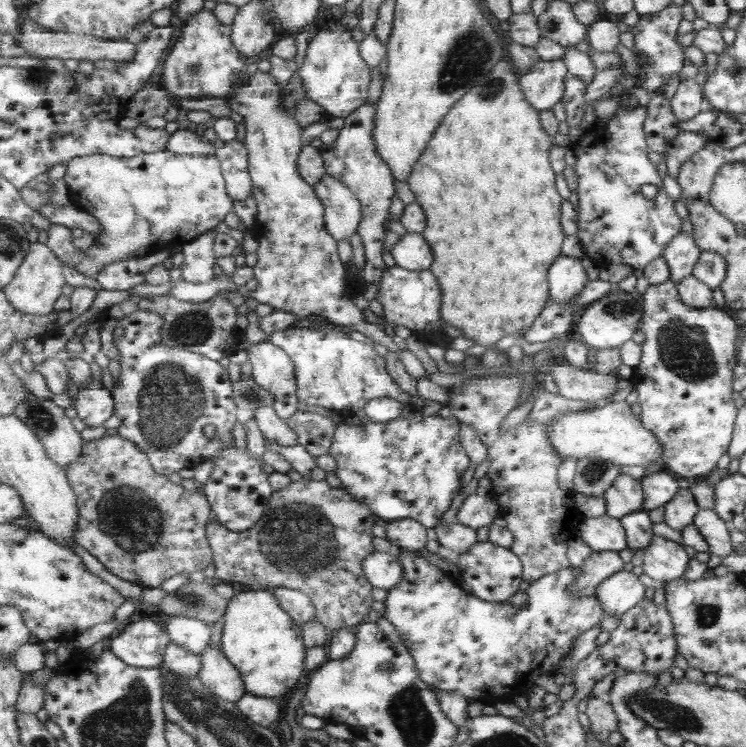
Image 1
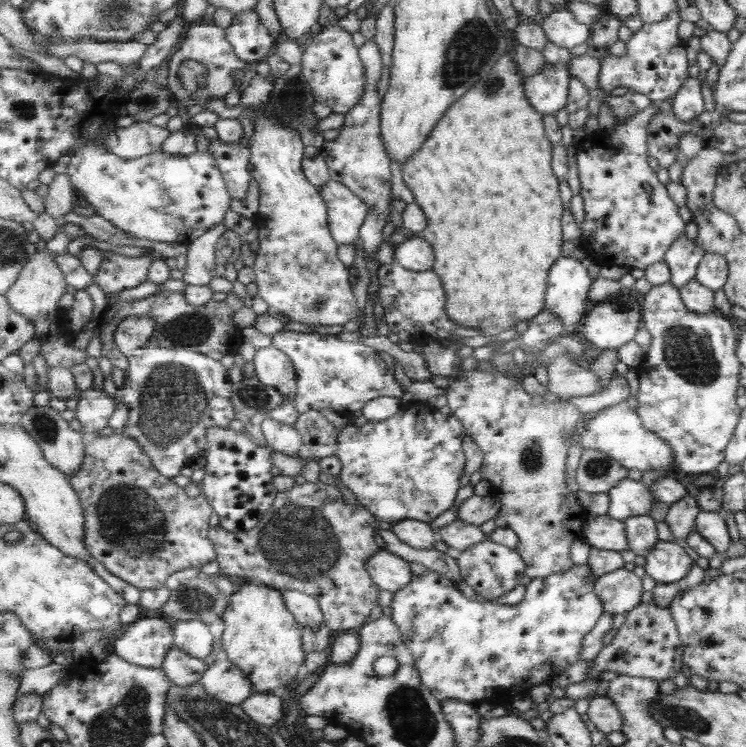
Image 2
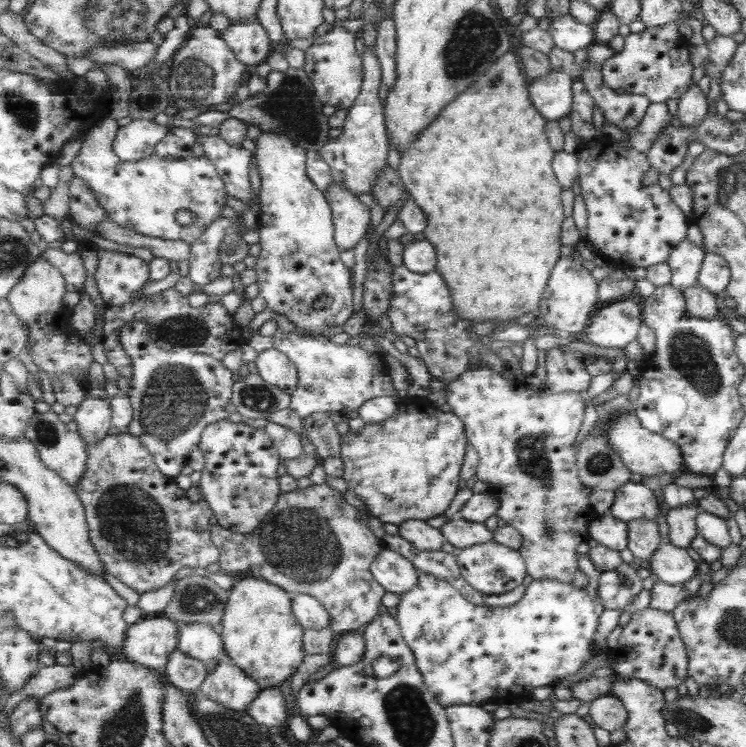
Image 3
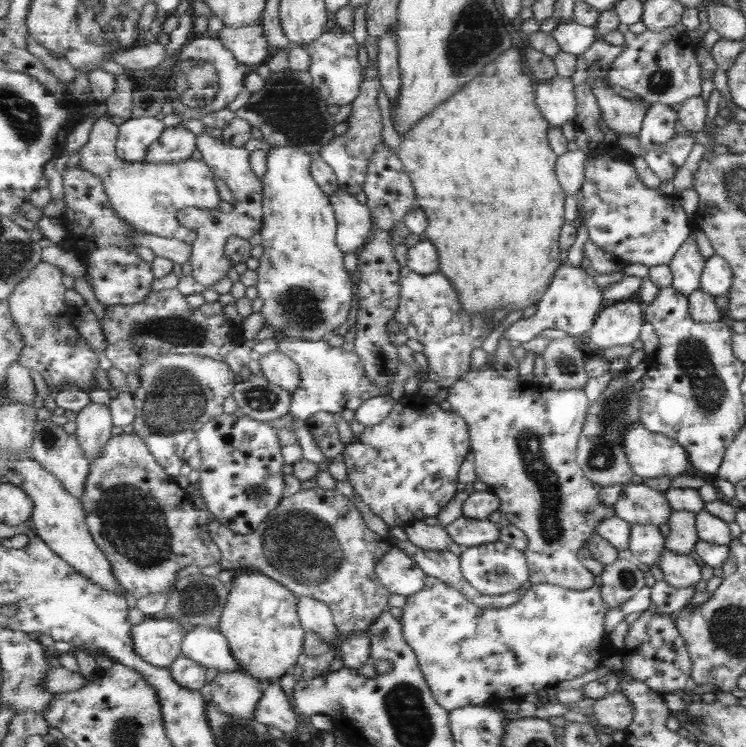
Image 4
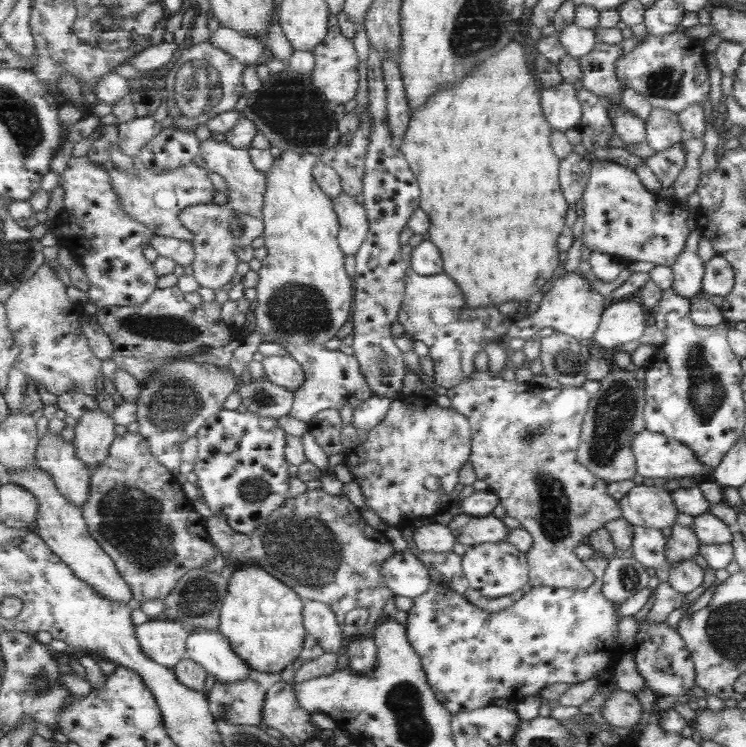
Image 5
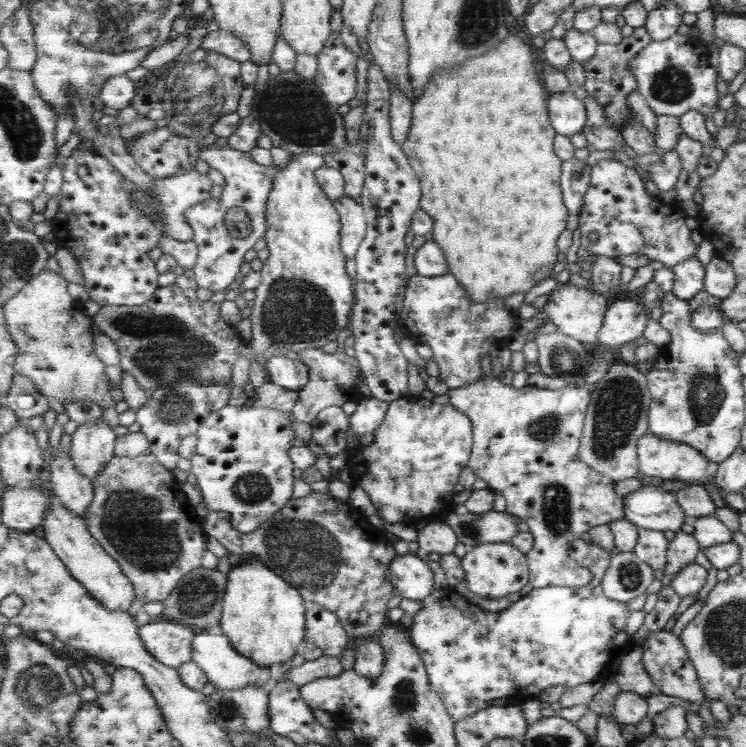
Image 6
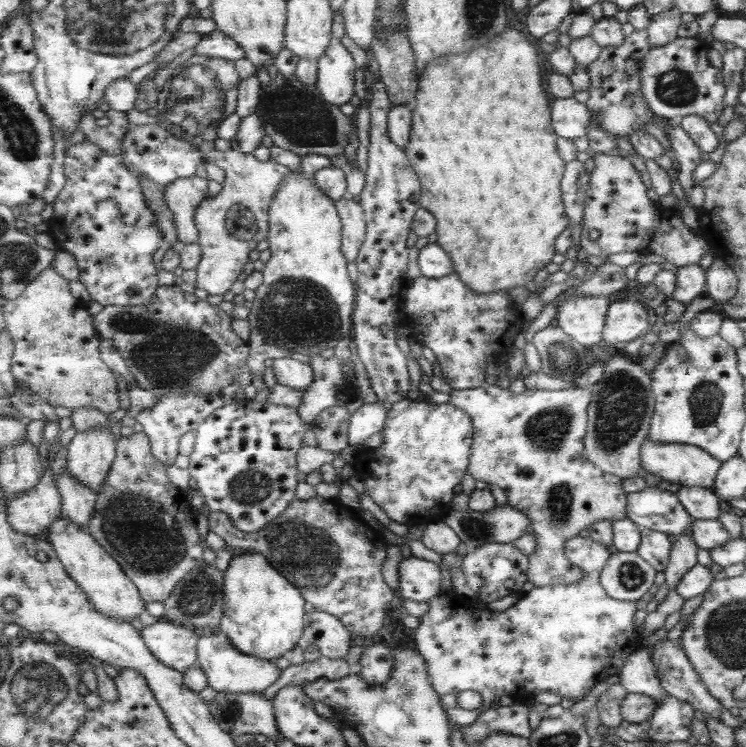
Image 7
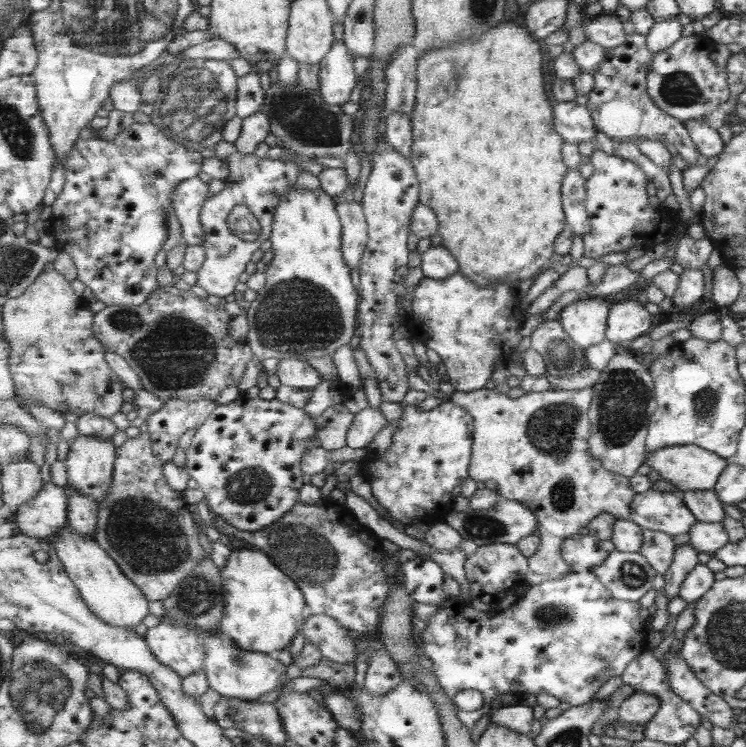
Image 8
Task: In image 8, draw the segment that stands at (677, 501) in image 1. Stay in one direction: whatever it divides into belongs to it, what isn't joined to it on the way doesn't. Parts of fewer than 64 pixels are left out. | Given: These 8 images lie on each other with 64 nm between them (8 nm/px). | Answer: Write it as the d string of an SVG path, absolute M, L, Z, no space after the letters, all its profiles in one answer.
M689 544L675 546L672 562L663 574L665 584L663 584L662 591L664 592L662 593L667 601L671 601L674 597L678 596L683 580L697 563L697 553Z

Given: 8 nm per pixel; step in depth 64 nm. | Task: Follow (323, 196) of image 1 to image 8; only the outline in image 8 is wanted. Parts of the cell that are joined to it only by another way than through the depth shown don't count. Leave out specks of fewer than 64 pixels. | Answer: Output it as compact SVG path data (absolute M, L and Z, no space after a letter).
M345 200L336 204L337 213L343 226L342 250L345 262L352 270L360 270L361 258L367 250L369 228L362 203Z

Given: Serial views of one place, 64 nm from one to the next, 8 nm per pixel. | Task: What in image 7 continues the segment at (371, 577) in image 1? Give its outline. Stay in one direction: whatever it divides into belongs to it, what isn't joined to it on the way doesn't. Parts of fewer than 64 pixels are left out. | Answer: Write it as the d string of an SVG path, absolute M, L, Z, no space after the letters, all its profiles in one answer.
M410 555L399 563L399 594L401 598L410 601L429 603L433 598L443 594L443 572L441 568L423 558Z

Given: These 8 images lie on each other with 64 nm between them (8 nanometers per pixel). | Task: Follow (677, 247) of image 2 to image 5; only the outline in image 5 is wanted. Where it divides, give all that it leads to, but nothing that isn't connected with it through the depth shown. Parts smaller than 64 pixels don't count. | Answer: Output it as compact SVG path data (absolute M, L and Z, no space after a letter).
M698 228L688 235L687 244L683 252L670 266L672 272L671 290L681 298L693 298L701 291L701 278L703 276L703 262L697 256L697 242L702 237Z

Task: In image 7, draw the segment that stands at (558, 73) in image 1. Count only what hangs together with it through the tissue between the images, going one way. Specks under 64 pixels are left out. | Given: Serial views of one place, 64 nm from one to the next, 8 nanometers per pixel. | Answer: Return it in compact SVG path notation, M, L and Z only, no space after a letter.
M555 98L552 120L558 135L575 141L575 138L588 137L593 119L585 103L581 104L575 98Z

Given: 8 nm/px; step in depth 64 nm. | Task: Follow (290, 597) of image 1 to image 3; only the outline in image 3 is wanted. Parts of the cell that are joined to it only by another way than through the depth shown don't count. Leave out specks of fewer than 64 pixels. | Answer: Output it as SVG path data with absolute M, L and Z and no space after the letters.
M309 594L294 596L293 611L304 629L324 630L332 626L332 619L327 608Z

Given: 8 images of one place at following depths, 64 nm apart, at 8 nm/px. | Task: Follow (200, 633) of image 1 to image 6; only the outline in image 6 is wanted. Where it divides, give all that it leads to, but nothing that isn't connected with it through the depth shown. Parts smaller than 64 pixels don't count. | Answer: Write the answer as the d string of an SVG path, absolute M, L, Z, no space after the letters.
M219 630L205 631L197 634L193 644L193 661L207 673L211 683L217 685L218 690L241 690L247 686L261 686L271 678L271 668L259 665L252 658L242 655L229 638Z

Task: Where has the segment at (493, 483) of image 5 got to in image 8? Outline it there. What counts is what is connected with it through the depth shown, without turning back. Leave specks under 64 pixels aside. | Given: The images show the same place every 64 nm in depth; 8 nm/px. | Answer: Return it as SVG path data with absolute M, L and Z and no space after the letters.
M593 387L585 388L583 390L571 390L564 388L563 390L551 390L550 388L540 392L525 393L519 398L511 398L508 394L502 394L496 390L496 388L481 388L481 390L475 390L473 392L455 390L450 396L451 401L457 403L457 405L465 407L476 419L476 426L474 432L474 444L472 452L472 461L470 466L470 476L476 481L494 480L497 483L500 494L508 498L509 500L517 500L524 502L525 505L531 507L535 513L537 513L537 519L539 519L539 526L537 526L536 534L541 536L541 546L539 550L531 557L529 557L529 571L526 575L526 581L531 585L539 585L543 582L549 582L551 580L558 580L562 576L568 574L568 561L564 559L563 544L569 537L579 533L581 528L588 528L589 523L595 519L595 517L601 516L601 513L611 513L618 519L631 519L632 518L632 504L635 500L637 492L631 488L631 478L625 475L614 473L605 468L603 461L600 458L595 458L589 451L589 438L592 437L592 422L589 418L589 411L592 405L593 394L596 390Z

